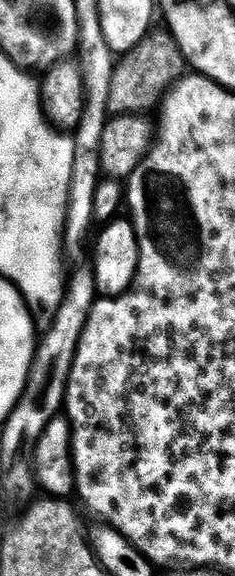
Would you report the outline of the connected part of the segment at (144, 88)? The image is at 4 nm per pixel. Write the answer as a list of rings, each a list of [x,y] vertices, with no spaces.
[[[154,37],[143,38],[140,45],[125,51],[117,59],[114,74],[111,76],[111,91],[108,92],[107,108],[111,115],[145,115],[145,110],[150,110],[153,106],[155,109],[166,91],[187,73],[188,59],[177,41],[170,39],[169,42],[166,38]]]

